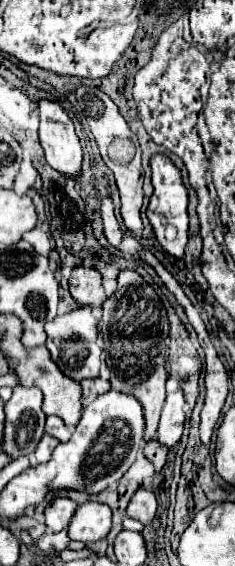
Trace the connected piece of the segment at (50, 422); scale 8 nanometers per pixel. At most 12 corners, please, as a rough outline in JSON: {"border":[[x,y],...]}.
{"border":[[47,416],[45,432],[67,442],[71,432],[65,422],[55,416]]}

